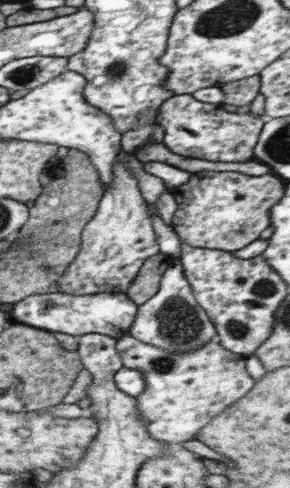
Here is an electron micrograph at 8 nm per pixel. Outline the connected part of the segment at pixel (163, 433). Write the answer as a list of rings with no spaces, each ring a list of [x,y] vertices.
[[[131,334],[116,339],[116,342],[123,367],[142,371],[145,376],[146,392],[137,396],[136,400],[143,422],[159,442],[183,443],[197,438],[203,426],[227,406],[241,400],[255,385],[254,377],[246,368],[247,357],[227,350],[217,338],[195,351],[173,351],[175,354],[141,342]]]

